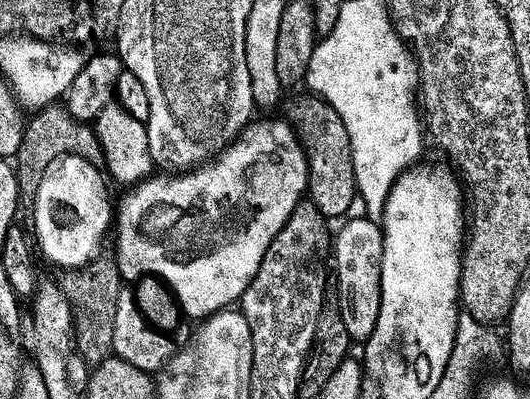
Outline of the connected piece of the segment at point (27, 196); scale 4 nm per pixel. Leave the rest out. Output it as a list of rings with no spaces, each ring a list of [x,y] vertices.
[[[63,105],[49,106],[32,114],[24,129],[24,140],[21,142],[17,156],[19,197],[24,204],[34,204],[45,171],[53,161],[66,155],[76,155],[92,161],[98,160],[101,152],[96,132],[88,124],[78,123]]]

